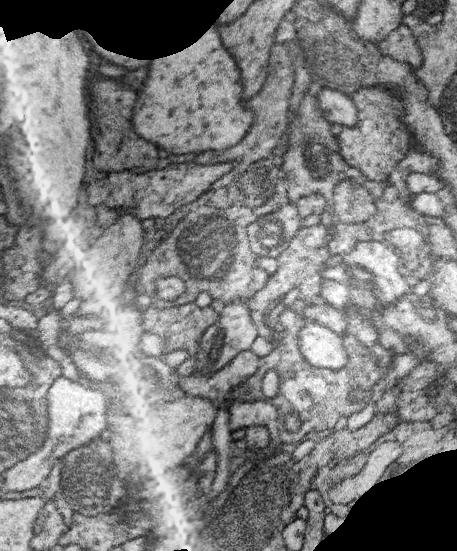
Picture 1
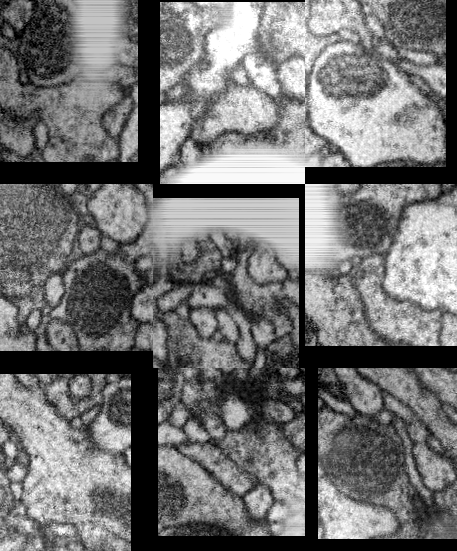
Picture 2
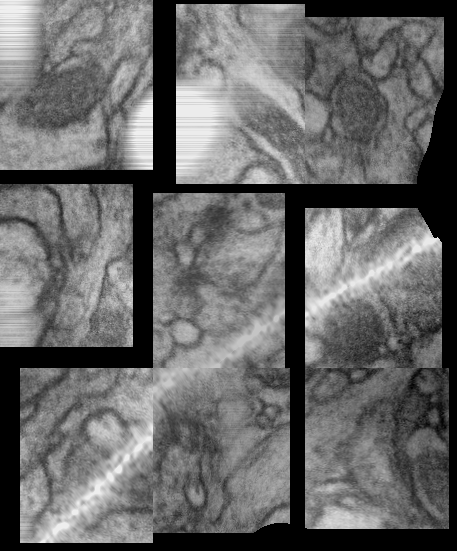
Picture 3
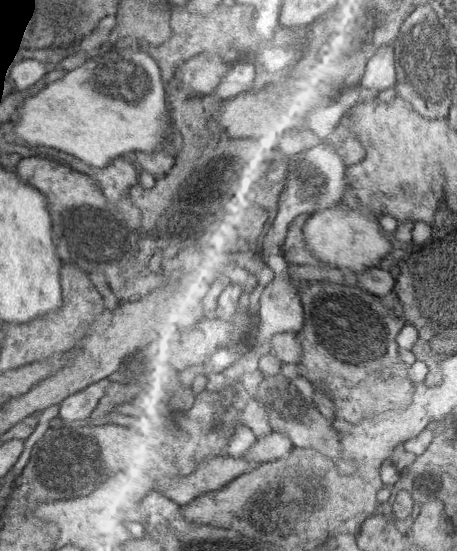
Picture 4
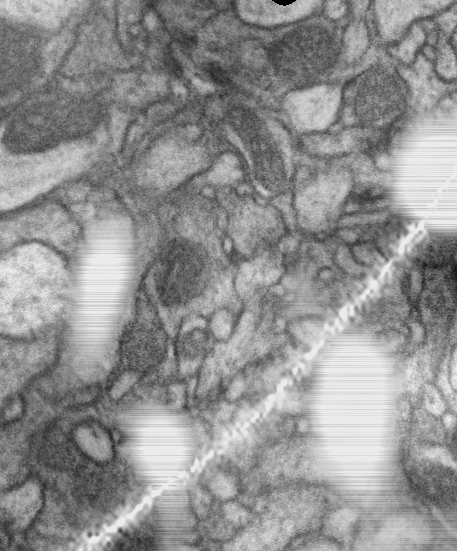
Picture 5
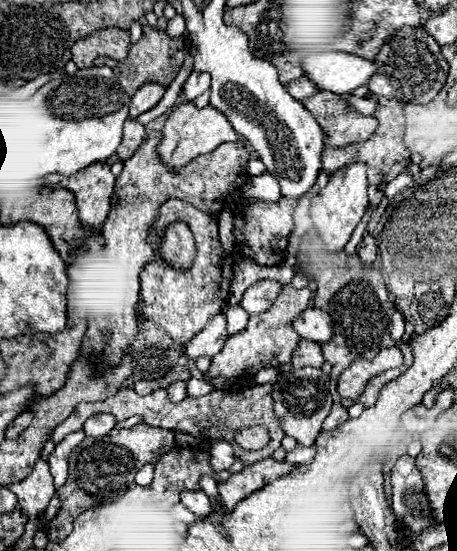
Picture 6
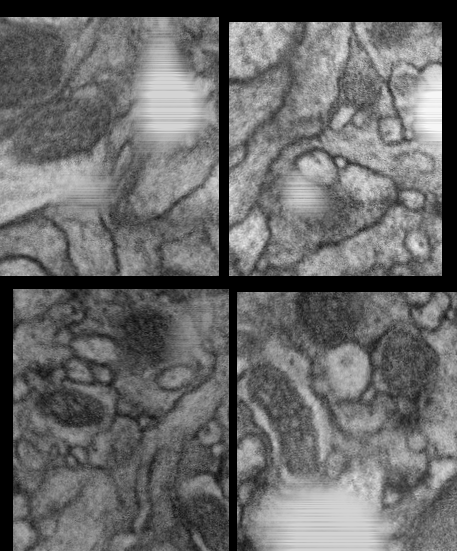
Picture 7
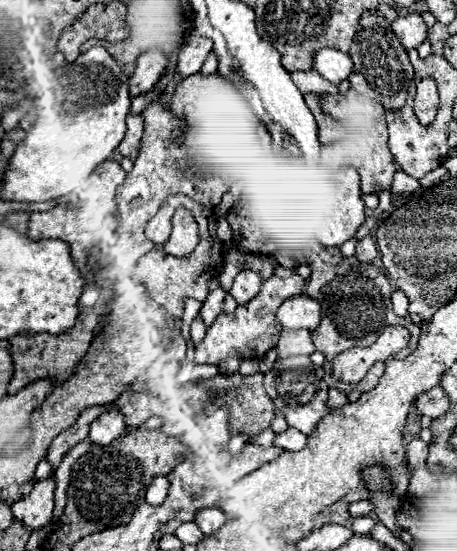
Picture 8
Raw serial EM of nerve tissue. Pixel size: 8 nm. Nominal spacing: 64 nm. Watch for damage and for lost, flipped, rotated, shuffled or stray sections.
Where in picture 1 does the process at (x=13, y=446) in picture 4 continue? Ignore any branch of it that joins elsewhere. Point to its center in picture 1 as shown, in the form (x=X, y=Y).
(x=381, y=12)

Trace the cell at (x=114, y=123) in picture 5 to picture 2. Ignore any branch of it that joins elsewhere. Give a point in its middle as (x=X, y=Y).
(x=297, y=79)

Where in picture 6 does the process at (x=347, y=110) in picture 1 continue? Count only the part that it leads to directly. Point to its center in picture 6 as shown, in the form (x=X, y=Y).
(x=98, y=426)

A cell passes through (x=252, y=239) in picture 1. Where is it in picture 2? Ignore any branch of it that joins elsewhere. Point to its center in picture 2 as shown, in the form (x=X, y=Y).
(x=228, y=331)

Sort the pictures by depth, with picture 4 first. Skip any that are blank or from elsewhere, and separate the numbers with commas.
4, 2, 8, 6, 3, 7, 5, 1

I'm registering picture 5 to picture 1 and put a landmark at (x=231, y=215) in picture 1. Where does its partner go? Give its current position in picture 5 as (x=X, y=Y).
(x=165, y=310)

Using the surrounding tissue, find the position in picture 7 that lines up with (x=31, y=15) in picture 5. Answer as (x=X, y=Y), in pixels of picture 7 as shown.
(x=51, y=23)

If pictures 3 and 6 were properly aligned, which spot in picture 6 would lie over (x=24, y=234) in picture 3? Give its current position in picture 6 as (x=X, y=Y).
(x=38, y=240)

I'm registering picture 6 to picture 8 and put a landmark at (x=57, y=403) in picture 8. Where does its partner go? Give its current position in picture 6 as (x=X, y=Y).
(x=56, y=398)

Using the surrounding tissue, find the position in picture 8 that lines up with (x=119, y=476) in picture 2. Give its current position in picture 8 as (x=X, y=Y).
(x=312, y=458)

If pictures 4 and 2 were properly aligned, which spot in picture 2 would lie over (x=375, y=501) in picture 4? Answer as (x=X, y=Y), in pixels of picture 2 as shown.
(x=28, y=502)

